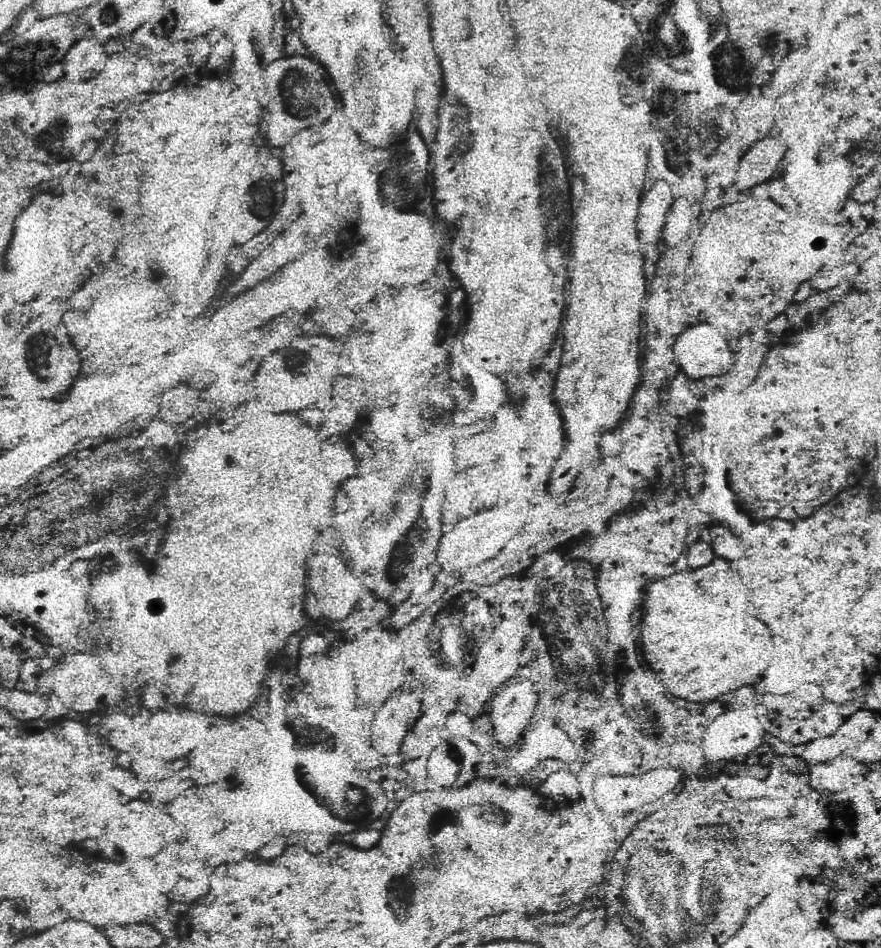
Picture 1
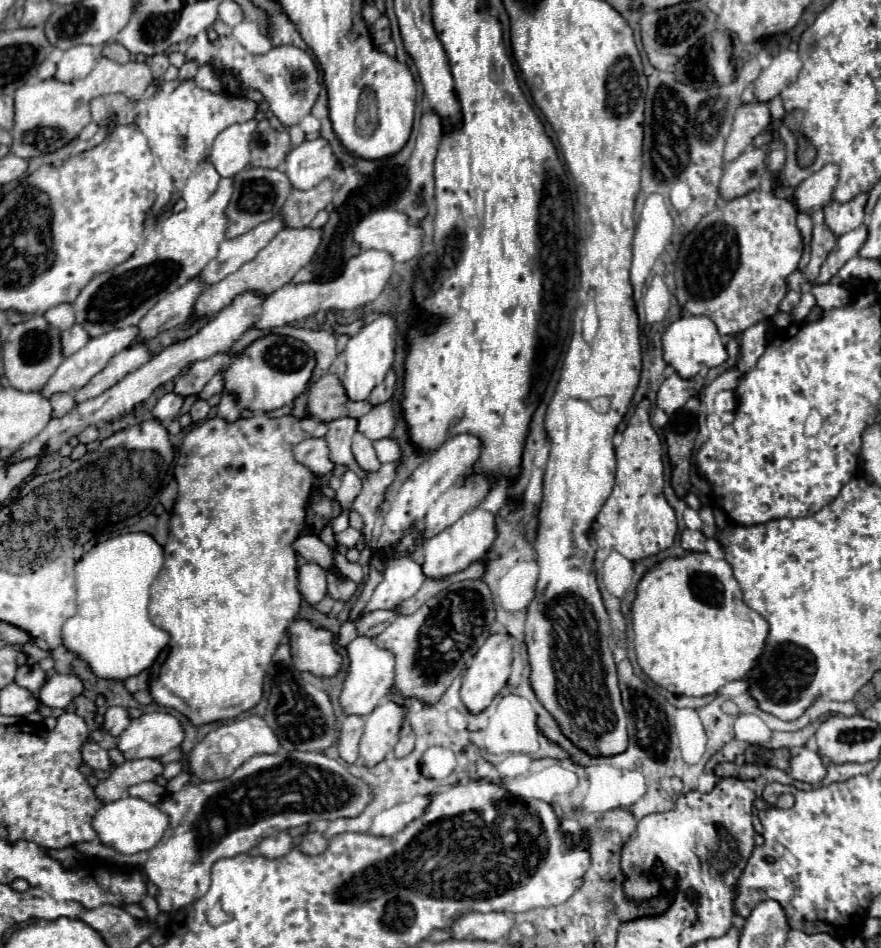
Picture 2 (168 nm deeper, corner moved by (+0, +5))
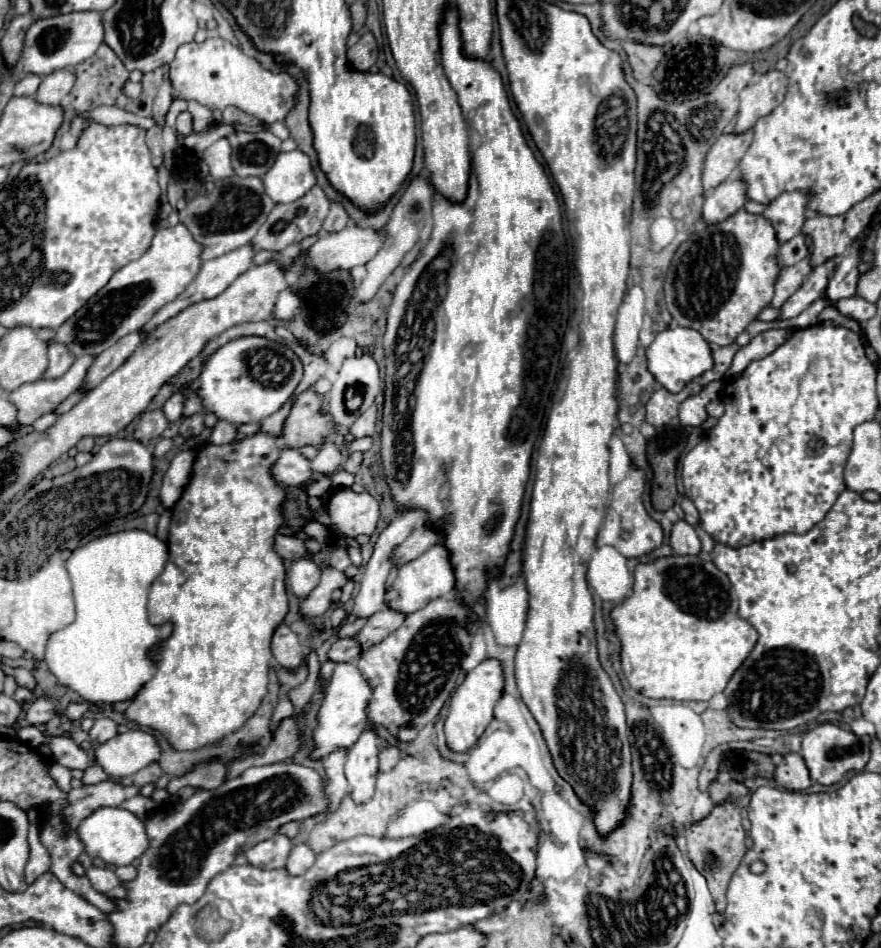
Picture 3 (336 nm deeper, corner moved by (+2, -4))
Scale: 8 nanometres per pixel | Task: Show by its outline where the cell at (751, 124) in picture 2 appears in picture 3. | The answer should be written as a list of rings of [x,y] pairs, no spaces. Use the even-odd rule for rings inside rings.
[[[753,131],[747,133],[729,133],[729,135],[721,135],[713,147],[709,149],[709,153],[705,155],[703,161],[703,191],[707,195],[707,191],[715,189],[719,183],[727,181],[729,177],[733,177],[741,157],[745,155],[747,147],[751,145],[753,139]]]

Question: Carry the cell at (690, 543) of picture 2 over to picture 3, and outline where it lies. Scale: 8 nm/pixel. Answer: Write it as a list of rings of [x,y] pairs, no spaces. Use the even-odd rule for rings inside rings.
[[[677,521],[673,523],[671,535],[669,535],[669,545],[677,555],[699,555],[701,543],[697,529],[689,525],[687,521]]]

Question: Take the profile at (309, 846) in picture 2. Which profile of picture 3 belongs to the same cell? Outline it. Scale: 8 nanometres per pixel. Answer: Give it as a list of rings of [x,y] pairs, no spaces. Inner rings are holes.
[[[301,843],[301,845],[293,847],[293,851],[285,863],[285,869],[289,875],[301,875],[313,865],[313,861],[315,861],[315,853],[305,843]]]

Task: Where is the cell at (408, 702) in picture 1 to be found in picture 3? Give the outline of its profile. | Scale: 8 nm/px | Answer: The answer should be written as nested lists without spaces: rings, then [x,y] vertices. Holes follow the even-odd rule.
[[[363,731],[359,741],[349,749],[345,763],[345,777],[349,795],[355,803],[367,803],[375,791],[379,739],[373,731]]]

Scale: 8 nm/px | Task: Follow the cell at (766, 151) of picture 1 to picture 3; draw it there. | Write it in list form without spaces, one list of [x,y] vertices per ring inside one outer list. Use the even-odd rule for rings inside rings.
[[[741,179],[725,181],[705,197],[701,219],[707,225],[725,221],[725,217],[731,217],[733,213],[737,213],[737,209],[741,209],[745,201],[747,201],[745,183]]]

